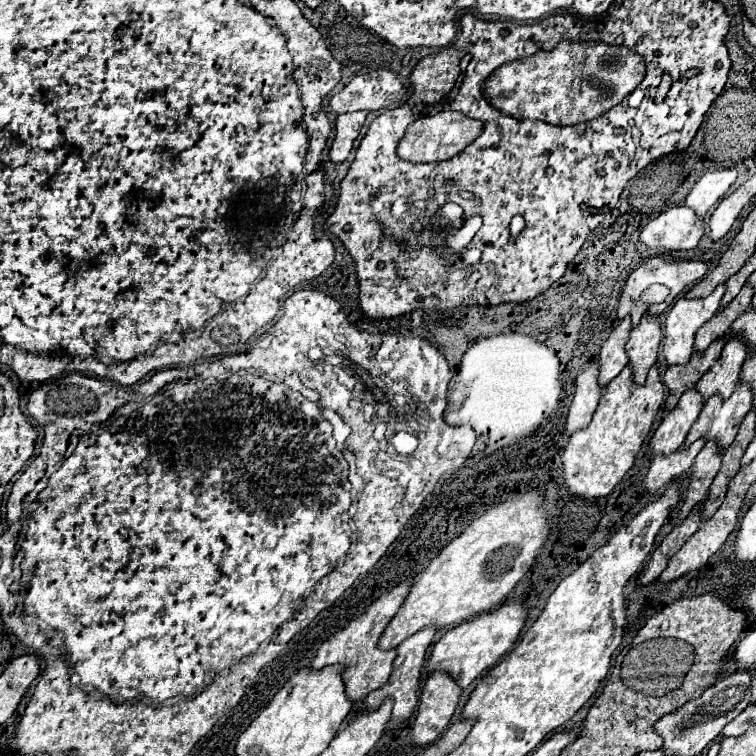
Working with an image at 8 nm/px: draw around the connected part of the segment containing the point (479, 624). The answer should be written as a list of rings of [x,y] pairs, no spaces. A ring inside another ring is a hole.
[[[510,602],[500,606],[498,610],[486,612],[484,616],[472,618],[470,622],[458,624],[456,628],[448,630],[432,648],[428,658],[428,670],[442,670],[446,672],[462,690],[468,688],[482,672],[490,670],[500,662],[500,658],[514,646],[520,636],[520,630],[526,620],[526,608],[522,604]]]

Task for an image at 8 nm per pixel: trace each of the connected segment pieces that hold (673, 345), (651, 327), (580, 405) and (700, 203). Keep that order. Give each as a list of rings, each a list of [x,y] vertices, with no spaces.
[[[724,284],[700,300],[680,298],[672,304],[666,324],[664,324],[664,358],[666,364],[688,364],[692,356],[694,334],[714,316],[718,310],[720,298],[724,294]]]
[[[644,318],[630,332],[630,340],[626,344],[626,354],[630,358],[632,380],[634,384],[644,384],[648,370],[656,364],[656,354],[660,346],[660,322],[656,318]]]
[[[596,362],[590,364],[578,378],[576,378],[576,392],[574,400],[564,424],[564,434],[572,436],[576,430],[582,430],[590,424],[590,418],[598,406],[598,400],[602,396],[602,388],[596,384]]]
[[[734,168],[704,174],[704,176],[694,184],[694,188],[692,188],[690,194],[686,196],[684,204],[686,204],[688,208],[692,208],[698,218],[704,218],[706,212],[728,192],[728,188],[734,184],[736,176],[738,176],[738,174],[736,174]]]

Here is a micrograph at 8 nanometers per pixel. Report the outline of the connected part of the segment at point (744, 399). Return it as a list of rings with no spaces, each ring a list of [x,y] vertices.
[[[738,386],[728,400],[712,396],[704,402],[704,408],[692,424],[684,446],[690,446],[698,438],[716,442],[722,452],[732,444],[740,422],[752,408],[752,392],[748,386]]]

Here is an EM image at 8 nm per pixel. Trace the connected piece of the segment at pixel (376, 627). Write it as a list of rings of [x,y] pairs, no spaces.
[[[410,580],[402,582],[400,586],[392,588],[390,592],[382,594],[370,608],[368,612],[364,612],[360,618],[352,620],[344,630],[336,632],[334,636],[330,636],[326,642],[322,642],[322,646],[318,648],[316,658],[312,660],[310,668],[312,670],[320,670],[324,666],[332,666],[332,664],[340,664],[344,666],[344,686],[346,686],[346,698],[352,704],[360,704],[370,692],[378,690],[380,686],[384,686],[390,678],[392,672],[392,660],[396,656],[396,650],[378,650],[376,642],[380,638],[380,632],[388,626],[388,622],[394,618],[394,614],[398,612],[398,608],[402,606],[404,598],[408,596],[410,590]]]

